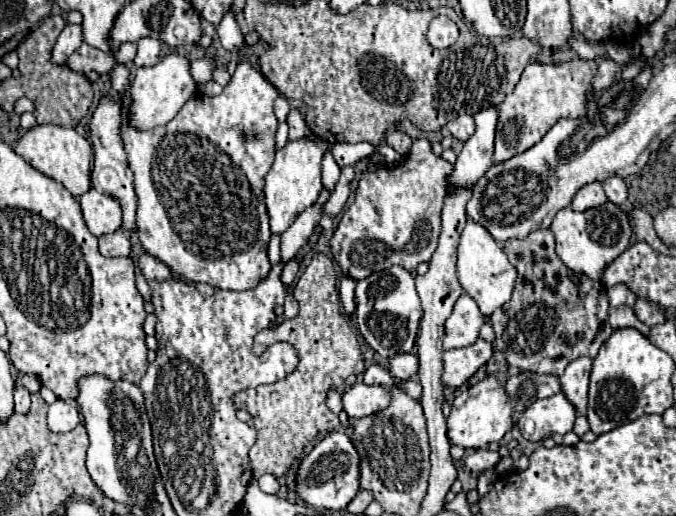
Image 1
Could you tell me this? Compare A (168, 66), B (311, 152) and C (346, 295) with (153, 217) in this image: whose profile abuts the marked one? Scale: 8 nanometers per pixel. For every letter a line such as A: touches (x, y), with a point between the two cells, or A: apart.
A: touches (154, 126)
B: touches (264, 194)
C: apart

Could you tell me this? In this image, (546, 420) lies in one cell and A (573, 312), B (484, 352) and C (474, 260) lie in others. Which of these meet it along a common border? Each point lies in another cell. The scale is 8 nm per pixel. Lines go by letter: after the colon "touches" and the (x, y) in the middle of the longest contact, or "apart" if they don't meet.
A: apart
B: apart
C: apart

